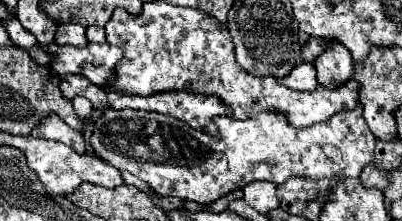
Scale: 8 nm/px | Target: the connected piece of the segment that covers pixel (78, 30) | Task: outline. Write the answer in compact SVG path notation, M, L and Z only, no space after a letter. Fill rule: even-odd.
M63 23L57 27L55 33L55 43L57 45L73 45L73 47L85 47L87 35L85 35L85 27L79 23Z

